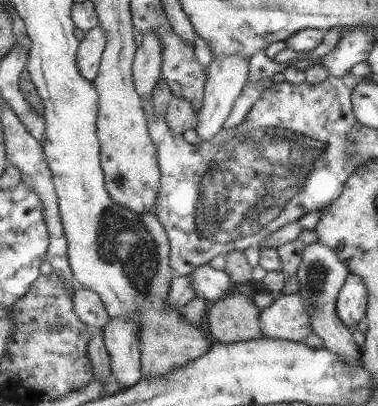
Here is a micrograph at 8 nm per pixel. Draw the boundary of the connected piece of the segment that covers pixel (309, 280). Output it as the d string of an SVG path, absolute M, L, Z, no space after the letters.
M320 242L310 243L305 250L302 264L300 265L298 278L298 294L304 298L304 307L310 313L312 329L314 333L324 339L324 346L342 357L342 361L348 363L348 367L356 365L362 356L362 350L352 338L352 329L349 329L338 314L337 301L341 290L346 284L351 272L338 253L334 249Z

